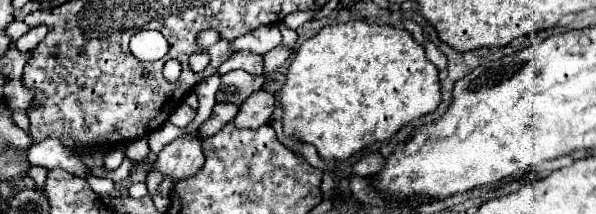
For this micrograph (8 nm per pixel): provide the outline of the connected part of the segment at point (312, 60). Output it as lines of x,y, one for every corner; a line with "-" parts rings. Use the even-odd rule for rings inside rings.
347,21
323,27
315,37
307,39
299,47
279,101
285,109
285,135
293,135
303,143
315,145
323,159
347,159
373,141
389,139
405,123
435,111
441,103
439,69
435,69
435,65
427,59
425,49
409,31
367,21

